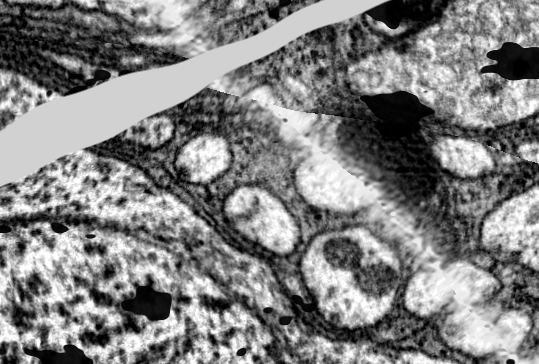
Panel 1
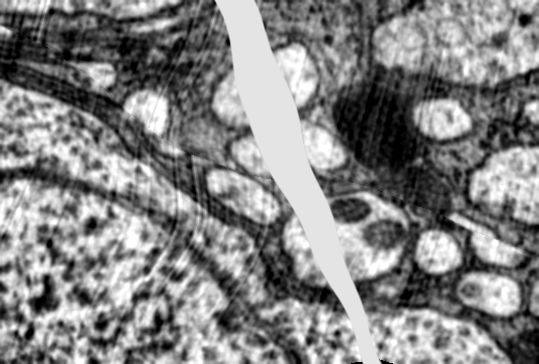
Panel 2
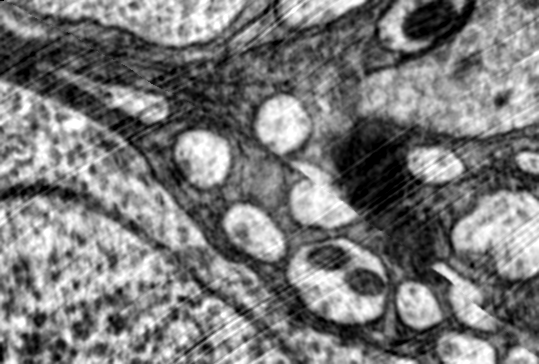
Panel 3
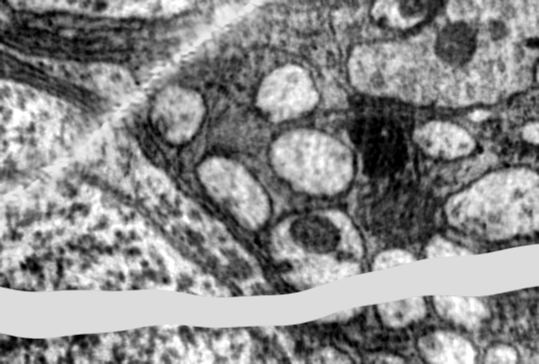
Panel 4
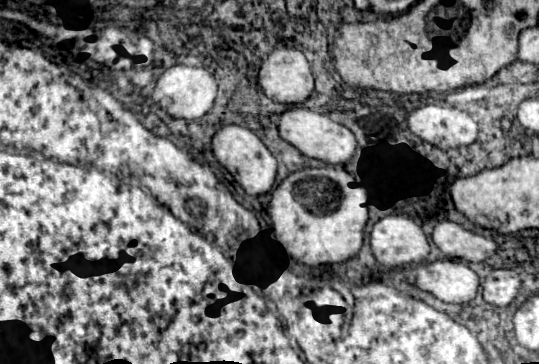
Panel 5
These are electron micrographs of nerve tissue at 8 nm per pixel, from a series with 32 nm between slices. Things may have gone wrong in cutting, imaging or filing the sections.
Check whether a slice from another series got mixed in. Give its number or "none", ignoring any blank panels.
none

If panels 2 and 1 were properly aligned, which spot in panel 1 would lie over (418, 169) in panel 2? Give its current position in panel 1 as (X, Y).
(435, 208)

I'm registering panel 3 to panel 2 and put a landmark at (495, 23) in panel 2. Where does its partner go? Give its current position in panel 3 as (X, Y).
(502, 81)

